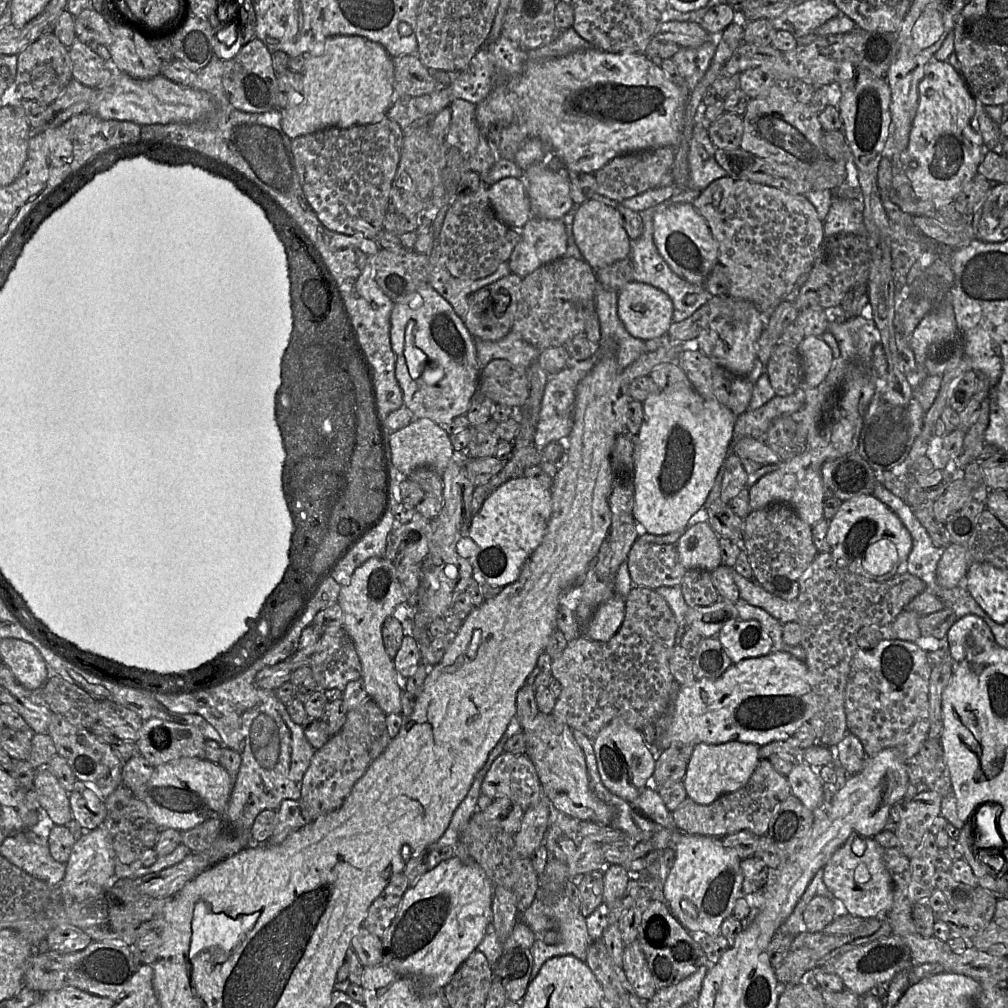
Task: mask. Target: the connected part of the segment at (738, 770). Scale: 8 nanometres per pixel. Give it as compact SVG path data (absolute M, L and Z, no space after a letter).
M739 741L722 744L698 743L694 746L683 779L687 796L698 804L710 805L720 796L744 786L759 762L759 746L752 743Z

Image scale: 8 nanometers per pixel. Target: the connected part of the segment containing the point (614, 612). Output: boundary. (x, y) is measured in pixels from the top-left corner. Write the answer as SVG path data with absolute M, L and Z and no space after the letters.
M614 594L601 604L582 630L582 635L596 641L608 641L620 629L625 616L625 599Z

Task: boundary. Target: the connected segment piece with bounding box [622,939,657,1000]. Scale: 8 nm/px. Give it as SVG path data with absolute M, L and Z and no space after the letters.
M637 939L624 947L622 969L638 997L649 1000L654 996L657 987Z

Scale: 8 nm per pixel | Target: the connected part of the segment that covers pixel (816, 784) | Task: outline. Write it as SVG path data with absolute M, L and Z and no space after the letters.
M798 761L787 775L791 794L796 796L808 809L815 811L823 802L823 783L816 769Z

